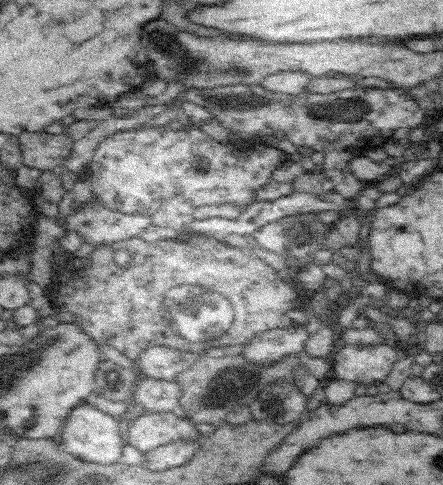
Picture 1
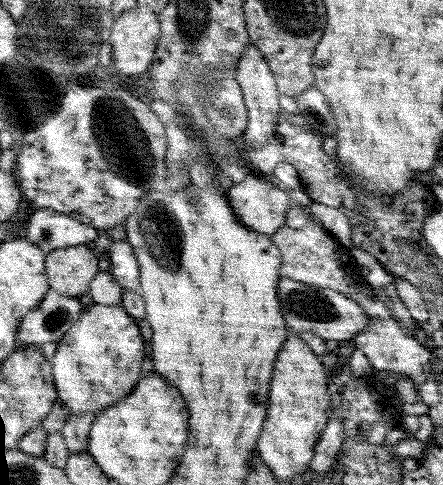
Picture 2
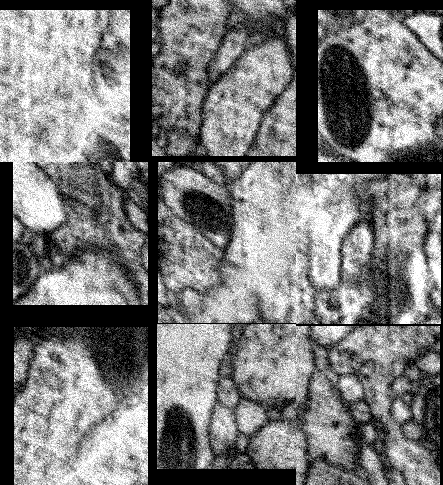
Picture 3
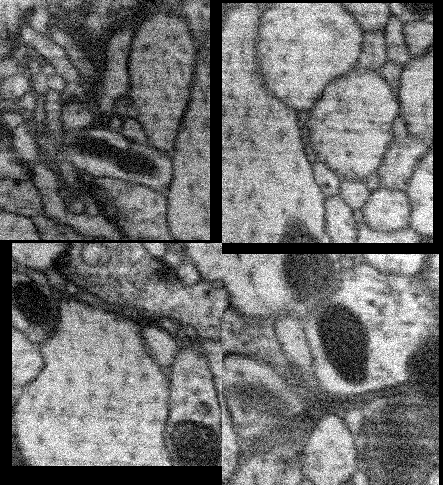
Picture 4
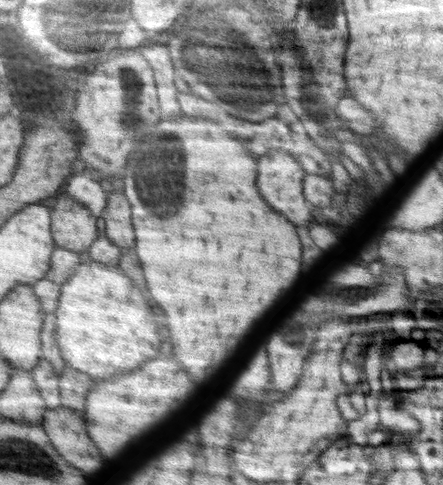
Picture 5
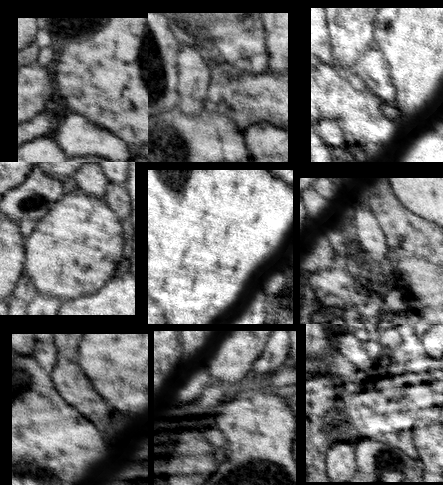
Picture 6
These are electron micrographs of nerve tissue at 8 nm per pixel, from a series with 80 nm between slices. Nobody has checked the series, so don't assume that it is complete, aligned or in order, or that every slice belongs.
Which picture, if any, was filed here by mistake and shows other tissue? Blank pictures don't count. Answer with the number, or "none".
1

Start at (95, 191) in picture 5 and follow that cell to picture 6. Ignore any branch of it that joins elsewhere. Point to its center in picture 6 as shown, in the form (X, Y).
(79, 136)

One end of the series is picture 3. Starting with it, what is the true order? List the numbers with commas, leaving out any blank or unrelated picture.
3, 2, 6, 4, 5

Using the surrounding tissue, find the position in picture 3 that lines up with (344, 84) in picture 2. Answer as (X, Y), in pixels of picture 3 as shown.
(68, 94)

